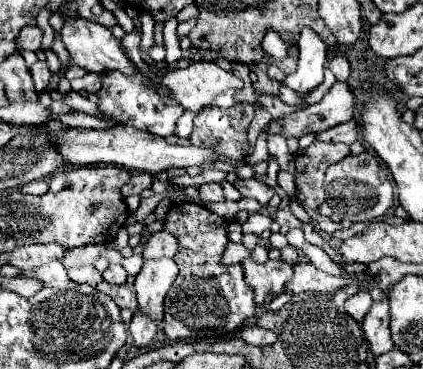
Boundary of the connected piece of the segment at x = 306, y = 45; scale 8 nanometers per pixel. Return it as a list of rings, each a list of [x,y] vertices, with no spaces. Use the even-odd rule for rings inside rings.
[[[304,28],[304,32],[300,32],[298,52],[298,68],[284,78],[284,84],[300,94],[306,94],[316,88],[324,78],[322,72],[330,52],[330,44],[326,44],[320,34],[312,32],[312,28]]]

